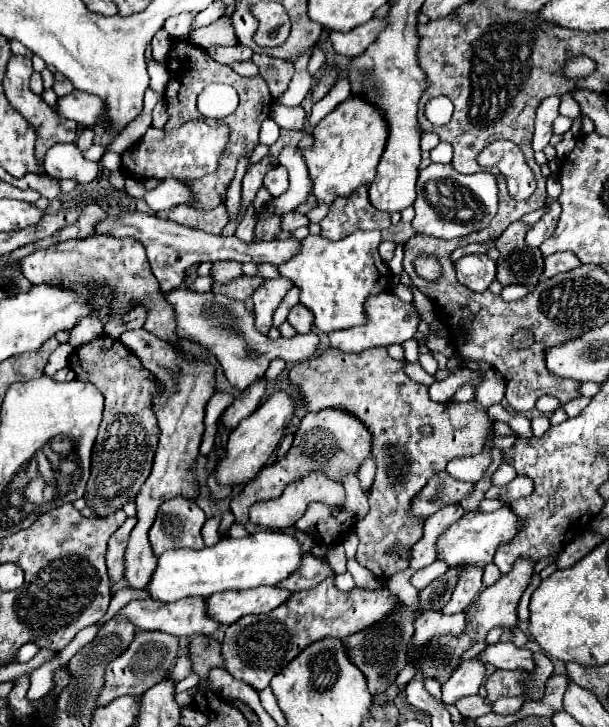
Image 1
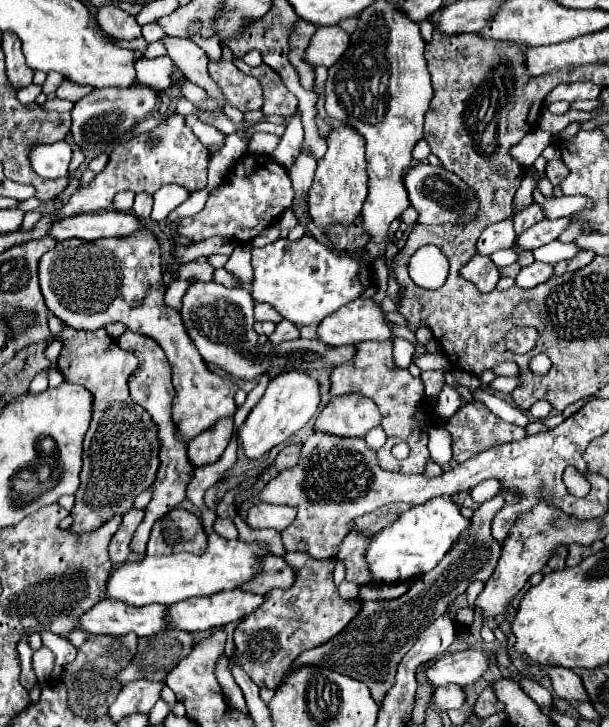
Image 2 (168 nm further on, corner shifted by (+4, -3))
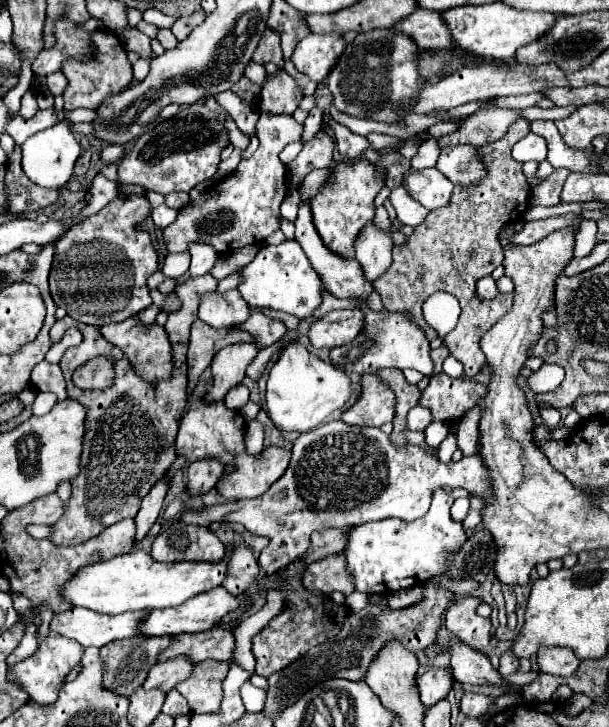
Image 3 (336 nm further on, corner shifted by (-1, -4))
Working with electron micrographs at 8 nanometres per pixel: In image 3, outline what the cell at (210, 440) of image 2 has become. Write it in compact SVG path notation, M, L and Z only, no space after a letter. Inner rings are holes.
M205 458L205 460L195 460L187 466L187 476L189 476L189 482L187 482L187 492L191 496L197 496L197 494L205 494L209 492L211 488L215 488L217 480L221 478L223 474L223 464L221 460L215 460L215 458Z

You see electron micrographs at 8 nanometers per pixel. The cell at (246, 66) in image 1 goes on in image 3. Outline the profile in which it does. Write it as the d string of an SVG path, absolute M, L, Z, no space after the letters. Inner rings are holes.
M199 8L197 12L193 12L191 16L183 16L183 18L179 18L173 26L171 26L171 30L173 30L173 34L179 38L179 40L185 40L187 36L189 36L189 32L193 30L193 28L197 28L203 20L205 20L205 12L203 12L203 8Z

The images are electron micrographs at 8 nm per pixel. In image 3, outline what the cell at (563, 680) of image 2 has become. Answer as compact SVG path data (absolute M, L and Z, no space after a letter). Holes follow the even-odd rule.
M545 648L539 652L537 662L541 672L563 678L571 678L579 664L579 660L573 656L569 648Z

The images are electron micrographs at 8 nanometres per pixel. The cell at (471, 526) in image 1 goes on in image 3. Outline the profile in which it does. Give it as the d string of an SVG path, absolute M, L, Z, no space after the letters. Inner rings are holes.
M445 490L435 492L429 512L413 522L389 518L365 522L349 532L345 556L349 572L355 576L355 588L369 594L389 594L407 588L407 578L427 582L439 572L439 552L457 550L467 540L463 524L453 520L449 510L453 496Z

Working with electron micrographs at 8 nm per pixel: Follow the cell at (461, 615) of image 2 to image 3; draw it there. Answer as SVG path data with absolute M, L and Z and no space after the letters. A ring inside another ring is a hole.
M463 596L457 598L445 612L445 626L449 632L459 636L471 648L485 648L491 640L491 620L481 618L475 610L479 606L479 598Z

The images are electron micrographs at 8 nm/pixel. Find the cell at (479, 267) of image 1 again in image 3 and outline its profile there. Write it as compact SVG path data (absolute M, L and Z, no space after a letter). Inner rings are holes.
M483 276L483 278L477 282L477 292L479 292L485 300L495 298L495 296L499 294L499 290L497 290L497 284L495 284L493 276Z

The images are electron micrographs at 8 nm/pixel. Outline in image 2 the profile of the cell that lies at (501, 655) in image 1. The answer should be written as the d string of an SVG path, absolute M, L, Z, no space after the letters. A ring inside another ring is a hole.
M468 649L468 651L440 657L434 665L426 669L426 677L434 689L442 685L450 685L450 683L458 687L466 687L476 683L486 669L488 669L486 651Z

